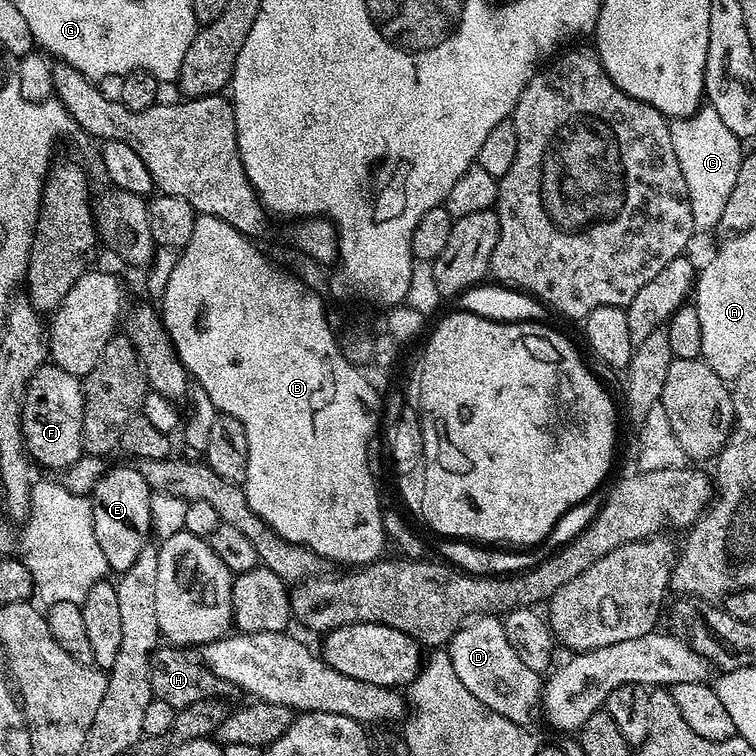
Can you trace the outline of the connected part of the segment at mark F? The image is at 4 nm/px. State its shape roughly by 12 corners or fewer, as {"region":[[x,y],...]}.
{"region":[[46,362],[22,406],[24,447],[63,470],[85,455],[81,377]]}

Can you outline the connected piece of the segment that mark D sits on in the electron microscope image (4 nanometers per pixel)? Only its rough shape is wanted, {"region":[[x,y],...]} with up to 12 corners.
{"region":[[496,614],[465,619],[446,645],[458,682],[527,725],[542,676]]}

